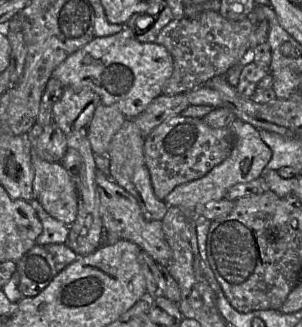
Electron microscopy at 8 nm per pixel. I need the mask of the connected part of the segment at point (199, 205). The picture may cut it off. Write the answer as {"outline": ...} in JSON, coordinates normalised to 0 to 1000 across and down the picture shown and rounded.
{"outline":[[[791,361],[755,391],[775,413],[775,446],[762,474],[679,538],[579,572],[543,609],[556,630],[589,633],[623,670],[672,664],[666,654],[679,627],[695,615],[742,609],[768,569],[864,541],[901,483],[904,465],[864,425],[858,394]]]}

